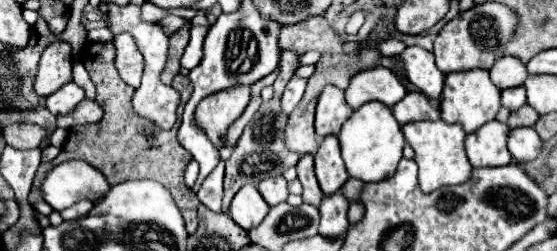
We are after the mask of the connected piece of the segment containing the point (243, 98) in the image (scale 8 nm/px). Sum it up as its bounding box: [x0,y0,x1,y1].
[196,86,250,148]

